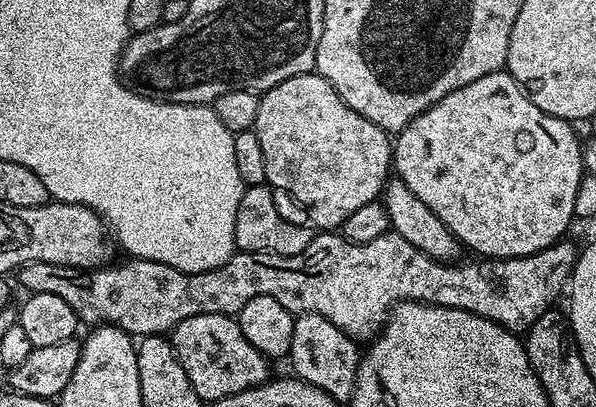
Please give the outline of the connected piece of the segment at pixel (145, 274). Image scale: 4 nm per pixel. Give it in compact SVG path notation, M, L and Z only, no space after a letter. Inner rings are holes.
M320 231L313 236L310 247L306 247L306 251L302 251L298 255L278 255L277 253L246 253L237 251L232 254L232 258L217 269L211 269L205 273L183 273L174 267L170 267L166 263L158 263L157 261L142 261L139 259L124 259L128 261L117 260L115 262L116 269L113 267L101 267L99 269L75 269L69 265L55 265L54 263L42 263L41 261L32 261L28 265L21 265L18 270L20 276L20 285L29 294L41 293L42 295L58 295L58 299L70 303L70 307L74 307L74 315L81 322L84 321L88 327L97 325L117 325L122 331L132 334L133 338L154 337L157 335L167 334L175 329L178 323L182 323L182 319L190 319L194 315L214 315L215 313L227 313L229 315L239 314L242 307L246 307L246 303L250 303L250 299L254 299L258 295L270 295L274 299L278 299L278 303L282 303L282 307L286 307L294 315L301 313L317 313L326 319L330 319L330 323L334 323L334 327L338 327L338 331L342 331L346 336L357 343L368 343L375 338L376 334L383 330L384 324L388 322L388 315L391 313L395 305L401 301L426 301L430 305L445 305L446 307L454 307L455 309L465 309L471 313L477 313L483 317L488 317L492 321L496 321L500 325L505 325L511 333L517 335L527 334L529 327L544 313L549 312L553 308L552 305L556 300L561 300L562 294L565 292L566 286L569 284L572 276L572 269L576 265L578 256L578 245L569 239L561 239L555 245L546 247L542 251L538 251L534 255L526 255L525 257L505 257L500 269L500 285L495 285L488 278L488 273L484 269L479 269L476 265L460 265L461 263L449 263L446 261L436 261L430 255L426 255L422 251L418 251L418 247L414 247L414 243L406 243L406 239L402 239L402 235L394 232L383 233L378 235L378 239L374 239L370 243L350 243L345 237L340 236L336 231Z

